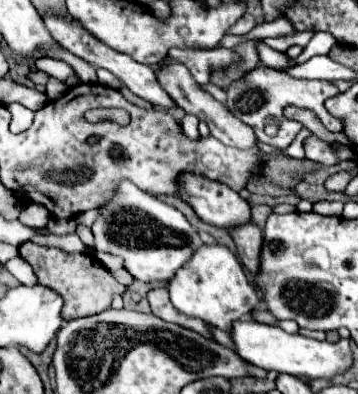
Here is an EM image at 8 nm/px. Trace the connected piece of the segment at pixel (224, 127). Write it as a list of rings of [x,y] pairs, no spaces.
[[[170,63],[166,69],[162,69],[162,73],[158,71],[156,77],[160,85],[164,87],[164,91],[174,99],[174,103],[180,109],[184,109],[190,115],[196,115],[200,121],[206,121],[206,125],[210,127],[210,133],[218,141],[222,141],[228,147],[236,147],[236,149],[258,149],[258,137],[254,137],[254,129],[250,129],[248,125],[242,125],[242,121],[238,121],[238,117],[234,117],[220,101],[216,101],[210,93],[202,91],[184,65]]]

